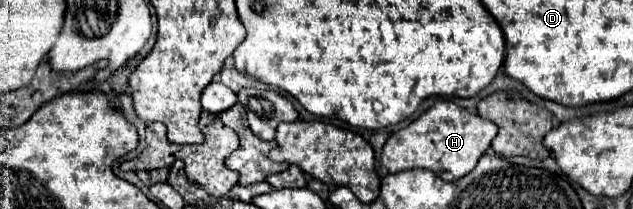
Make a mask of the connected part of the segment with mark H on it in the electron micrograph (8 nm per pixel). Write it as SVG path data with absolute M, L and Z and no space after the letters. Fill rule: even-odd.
M439 100L407 128L401 128L389 136L379 162L393 174L411 168L425 168L435 172L445 182L455 182L477 166L495 136L497 126L493 122L481 118L479 114L469 114L455 102Z

